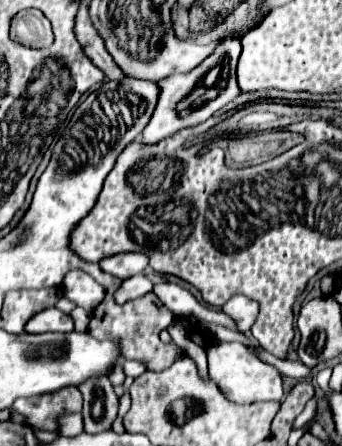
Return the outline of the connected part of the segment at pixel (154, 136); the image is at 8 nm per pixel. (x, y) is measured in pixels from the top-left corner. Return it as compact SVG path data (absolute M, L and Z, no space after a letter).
M226 33L224 43L218 45L218 49L196 69L192 69L186 75L172 75L158 81L160 99L150 123L144 129L142 143L156 145L158 141L174 135L180 129L188 129L206 121L216 111L226 107L232 99L236 99L242 93L238 89L238 77L236 77L238 57L240 57L240 39L236 33Z

